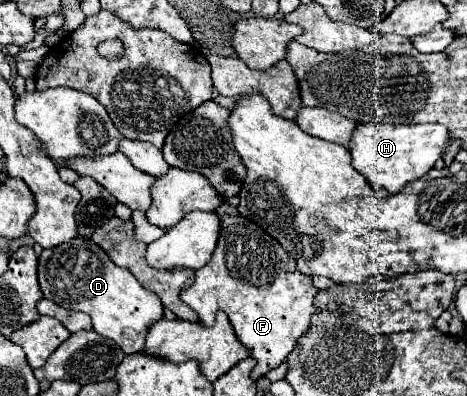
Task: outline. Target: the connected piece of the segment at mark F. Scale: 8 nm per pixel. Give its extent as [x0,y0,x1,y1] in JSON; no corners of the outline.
[182,214,316,380]

